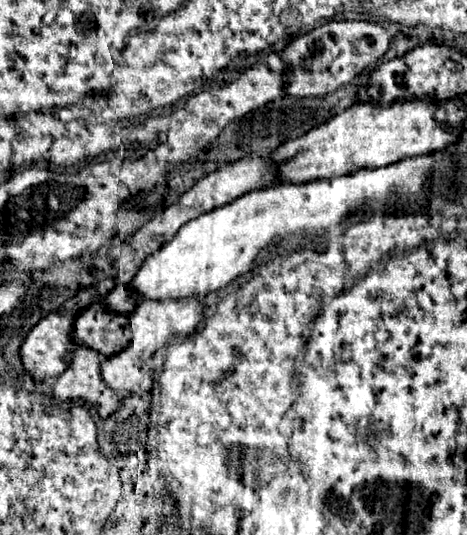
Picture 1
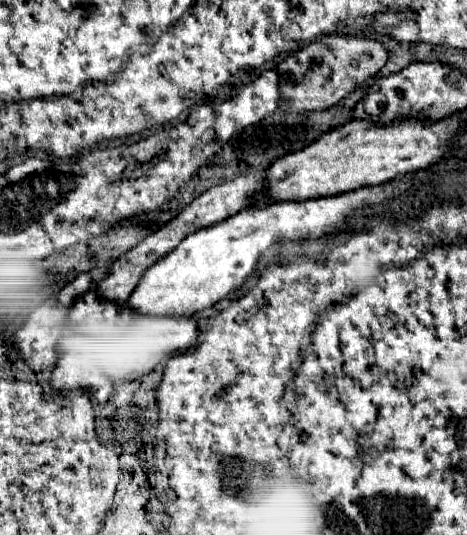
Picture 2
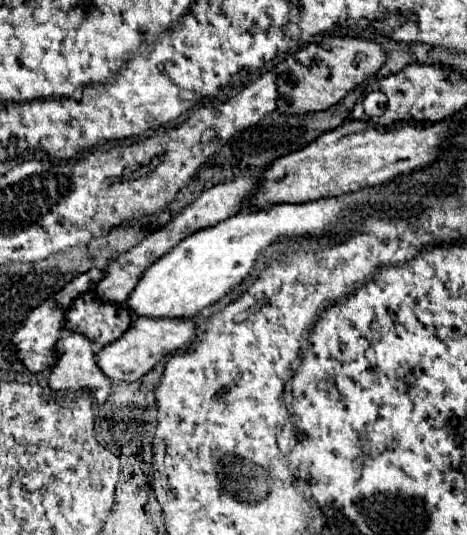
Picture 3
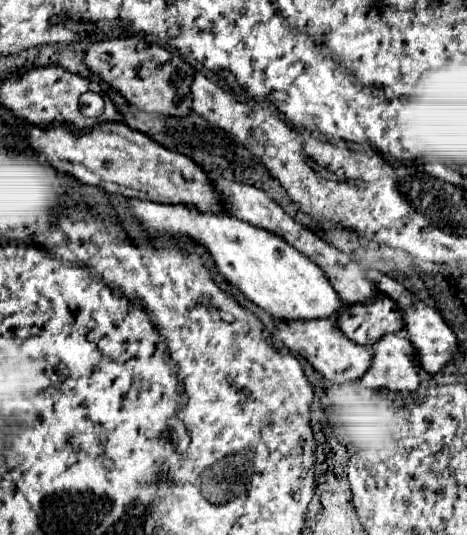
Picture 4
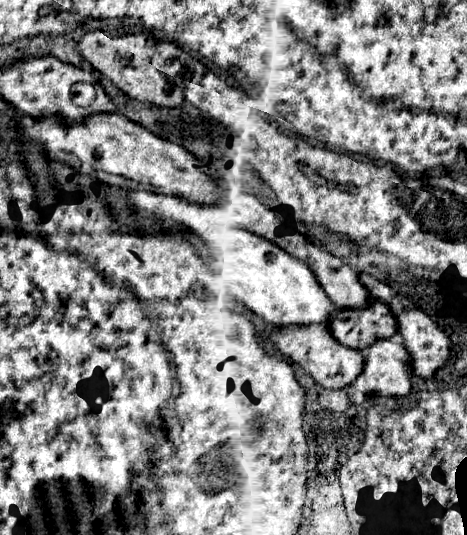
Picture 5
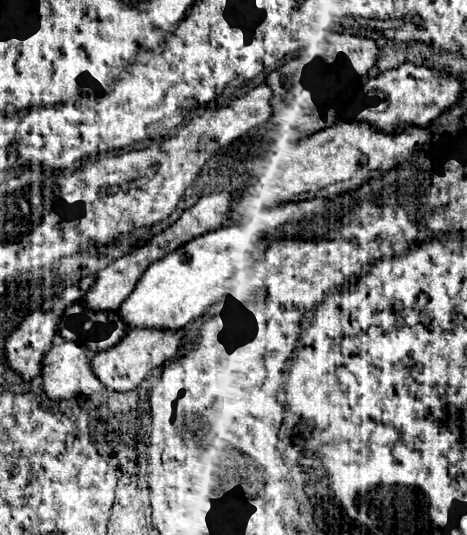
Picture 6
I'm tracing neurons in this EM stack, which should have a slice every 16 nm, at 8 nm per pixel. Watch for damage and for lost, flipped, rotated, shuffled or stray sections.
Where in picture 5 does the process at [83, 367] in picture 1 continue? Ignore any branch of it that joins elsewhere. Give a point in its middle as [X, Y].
[387, 371]

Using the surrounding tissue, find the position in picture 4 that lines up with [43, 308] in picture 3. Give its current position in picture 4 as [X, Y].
[423, 308]

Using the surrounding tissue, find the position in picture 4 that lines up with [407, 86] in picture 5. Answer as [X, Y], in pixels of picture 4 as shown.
[398, 75]

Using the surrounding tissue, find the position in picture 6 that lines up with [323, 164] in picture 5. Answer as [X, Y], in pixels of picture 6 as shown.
[133, 165]

